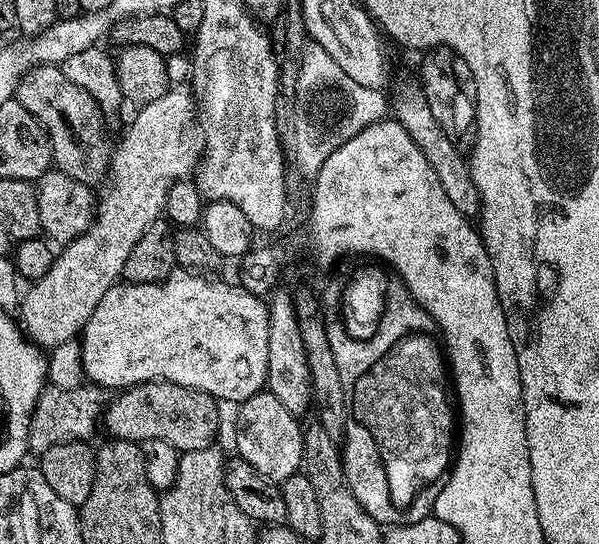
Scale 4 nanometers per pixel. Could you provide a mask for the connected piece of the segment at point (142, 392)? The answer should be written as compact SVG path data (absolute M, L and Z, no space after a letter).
M147 380L143 384L132 385L120 393L117 401L110 403L103 416L104 427L109 427L108 435L119 440L135 440L148 442L162 440L171 442L178 453L191 450L203 450L214 443L217 436L217 427L221 424L221 412L218 401L208 396L203 390L195 390L187 386L172 384L166 380Z

